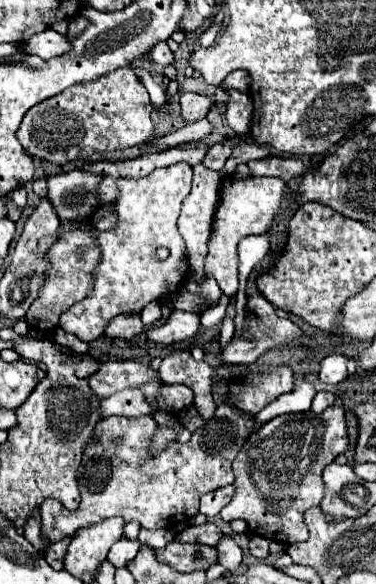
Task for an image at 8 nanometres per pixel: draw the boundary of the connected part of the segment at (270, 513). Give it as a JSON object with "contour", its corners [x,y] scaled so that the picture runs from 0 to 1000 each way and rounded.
{"contour":[[[883,693],[856,711],[814,704],[729,714],[660,748],[638,779],[622,786],[617,803],[628,824],[617,830],[628,848],[585,875],[590,889],[644,889],[681,916],[718,913],[745,930],[766,926],[761,916],[819,916],[803,882],[851,861],[862,848],[856,803],[920,776],[926,759],[920,700],[910,693]]]}

